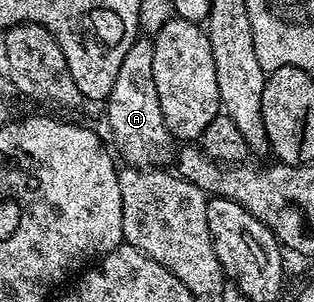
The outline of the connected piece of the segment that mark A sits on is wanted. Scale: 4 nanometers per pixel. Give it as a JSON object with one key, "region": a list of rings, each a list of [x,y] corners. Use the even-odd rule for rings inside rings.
{"region":[[[140,37],[125,53],[117,81],[113,81],[111,94],[105,100],[107,123],[111,126],[110,142],[115,142],[114,150],[119,150],[118,158],[124,164],[144,169],[155,169],[172,158],[173,136],[161,117],[161,101],[157,101],[157,85],[153,85],[153,42],[150,38]]]}

